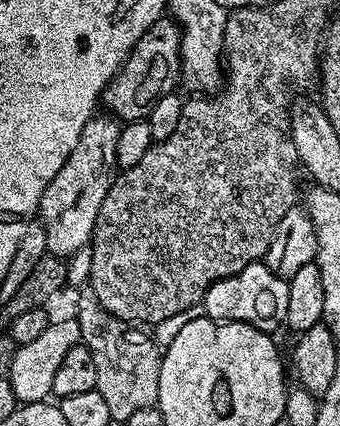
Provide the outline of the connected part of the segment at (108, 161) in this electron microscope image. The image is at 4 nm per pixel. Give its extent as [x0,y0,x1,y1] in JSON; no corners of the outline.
[38,116,121,260]

